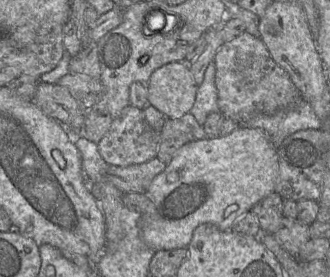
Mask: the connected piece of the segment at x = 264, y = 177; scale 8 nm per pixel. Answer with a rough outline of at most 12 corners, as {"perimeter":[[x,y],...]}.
{"perimeter":[[261,128],[184,144],[150,184],[140,233],[186,248],[275,191]]}

